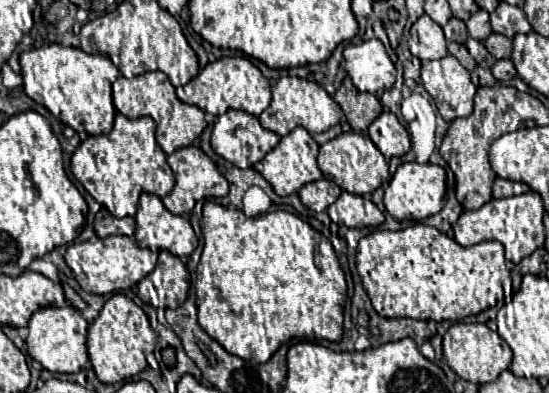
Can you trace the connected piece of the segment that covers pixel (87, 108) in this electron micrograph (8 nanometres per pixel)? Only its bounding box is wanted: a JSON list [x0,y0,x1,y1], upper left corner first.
[20,43,119,135]

